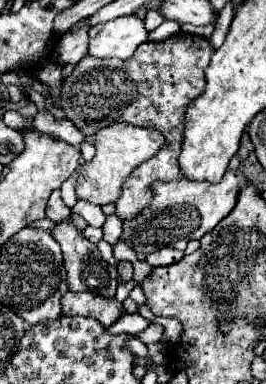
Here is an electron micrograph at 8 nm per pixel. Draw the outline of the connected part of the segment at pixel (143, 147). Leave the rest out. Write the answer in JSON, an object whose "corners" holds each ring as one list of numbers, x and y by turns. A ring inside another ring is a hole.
{"corners":[[112,123,96,133,96,155,88,163,88,167,82,171,78,183,76,183,76,193,78,199,90,201,94,205,106,205,106,203,116,203,118,195,122,193,122,183,130,173,144,163,146,159,152,159,162,147,168,145,168,139,156,129,150,127,134,127,128,123]]}

